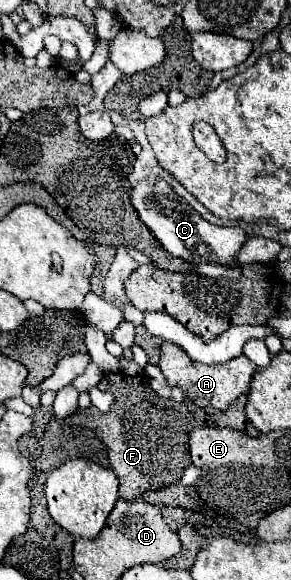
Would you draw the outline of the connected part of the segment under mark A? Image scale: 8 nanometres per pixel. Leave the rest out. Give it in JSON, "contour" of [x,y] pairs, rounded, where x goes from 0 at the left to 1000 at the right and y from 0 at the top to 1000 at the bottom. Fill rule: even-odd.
{"contour":[[[570,590],[550,597],[550,634],[584,666],[612,666],[646,690],[660,690],[687,703],[742,703],[777,707],[818,683],[859,672],[866,648],[880,641],[880,628],[845,614],[818,614],[770,628],[680,628],[660,624],[653,614],[605,593]]]}

